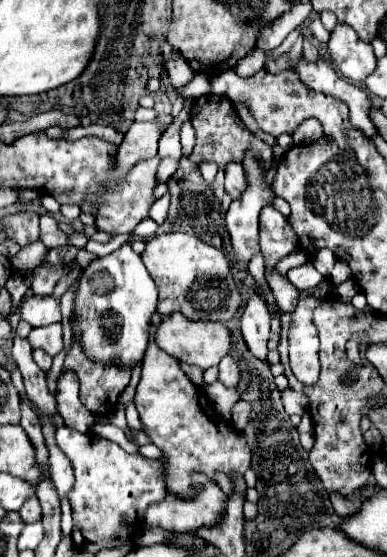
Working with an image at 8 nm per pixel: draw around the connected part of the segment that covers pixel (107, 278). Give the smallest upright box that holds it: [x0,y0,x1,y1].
[76,243,158,369]

